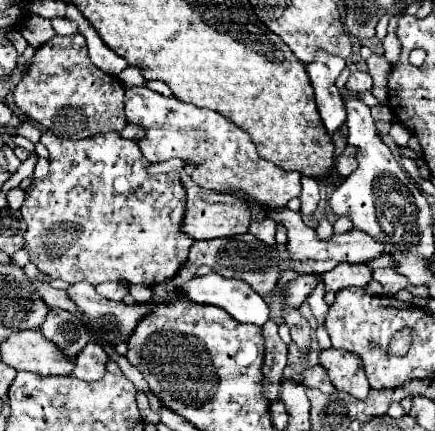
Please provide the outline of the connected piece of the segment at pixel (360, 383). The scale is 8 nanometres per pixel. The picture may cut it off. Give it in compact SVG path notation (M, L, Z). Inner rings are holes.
M328 348L320 352L320 366L328 372L330 382L356 398L364 398L370 392L370 384L364 376L364 368L358 360L358 356L352 356L344 350Z

